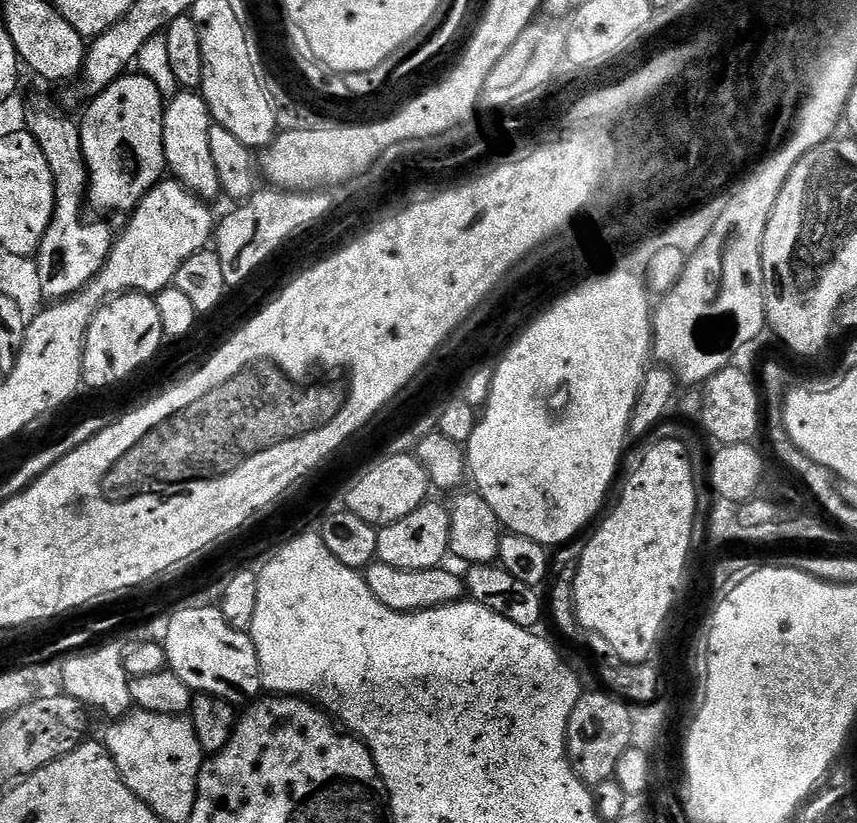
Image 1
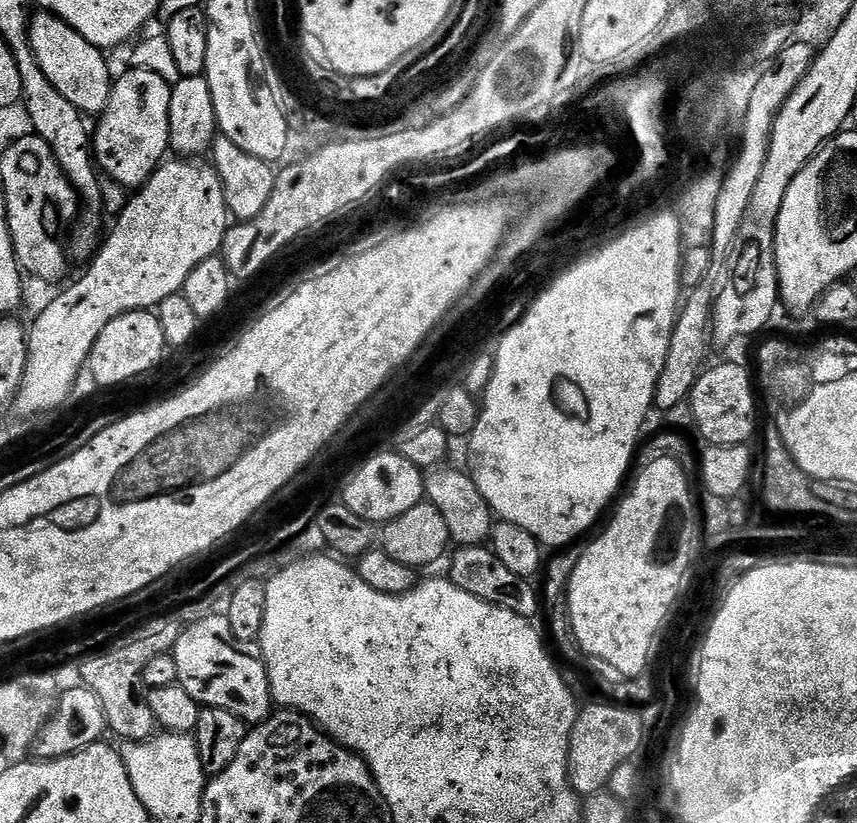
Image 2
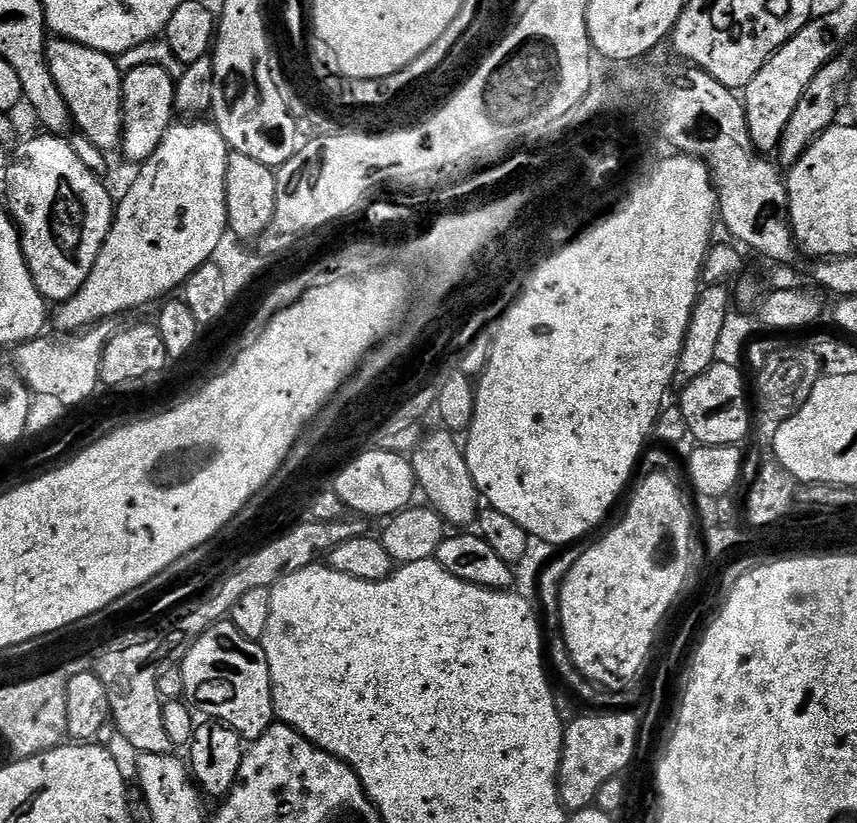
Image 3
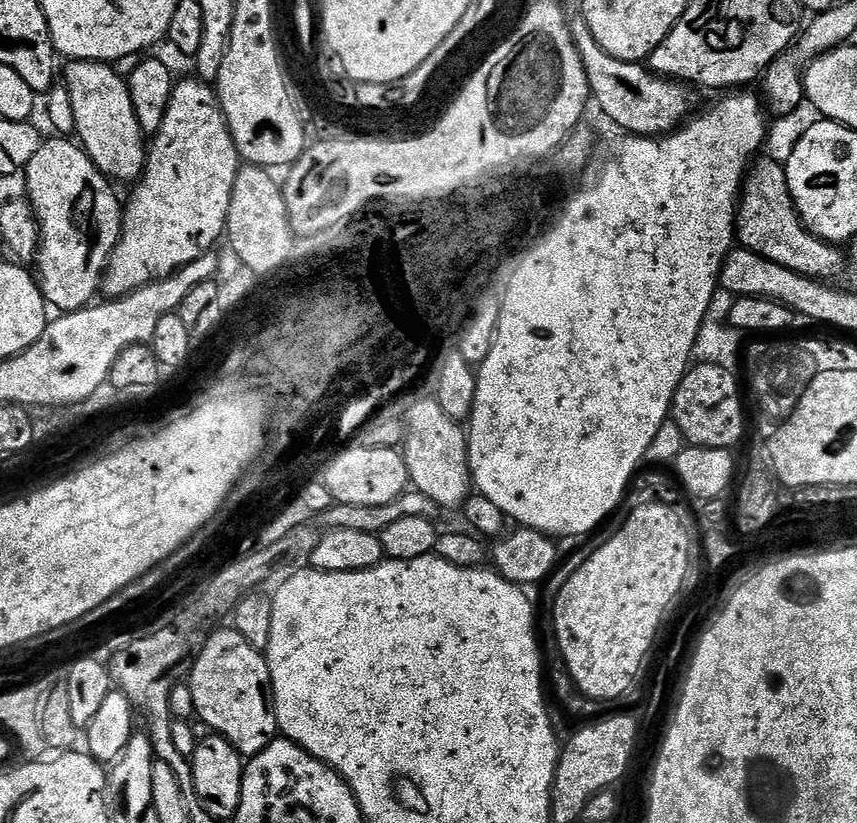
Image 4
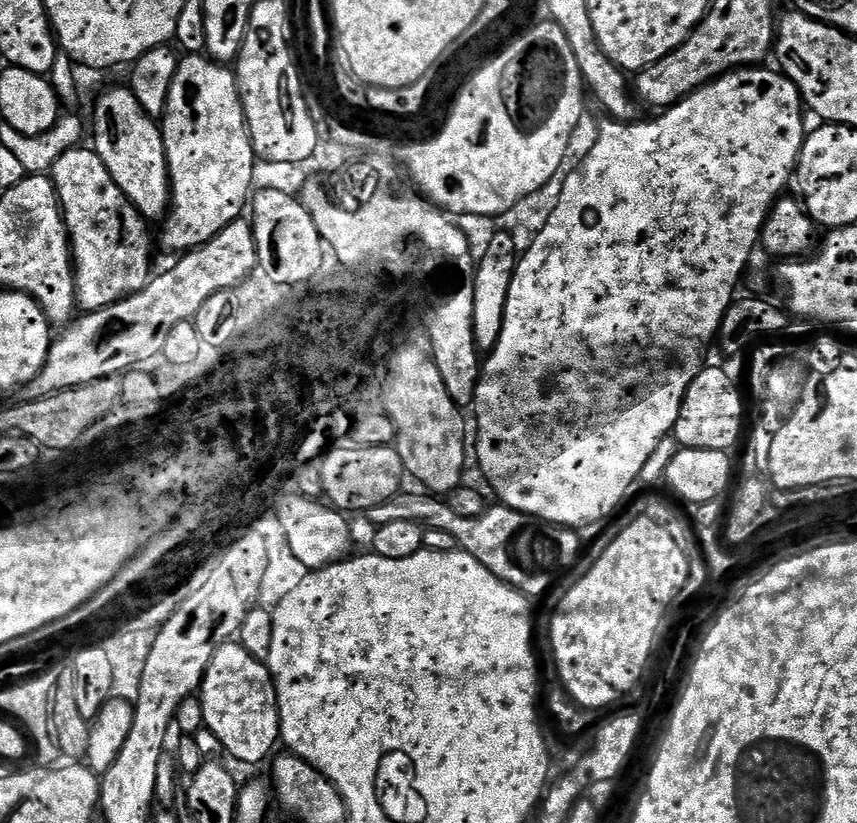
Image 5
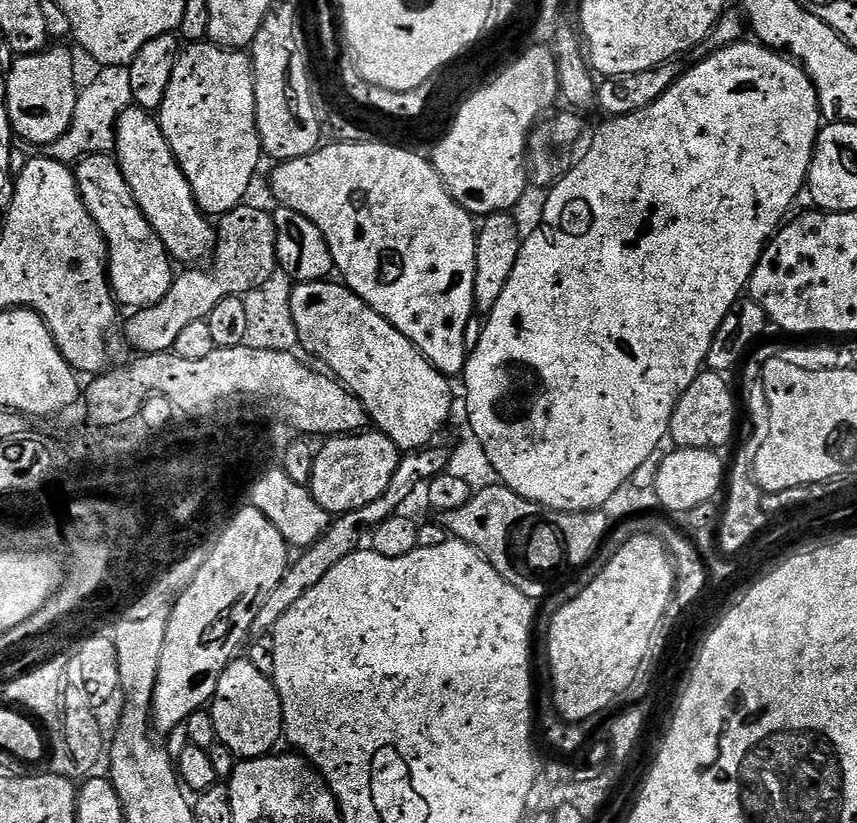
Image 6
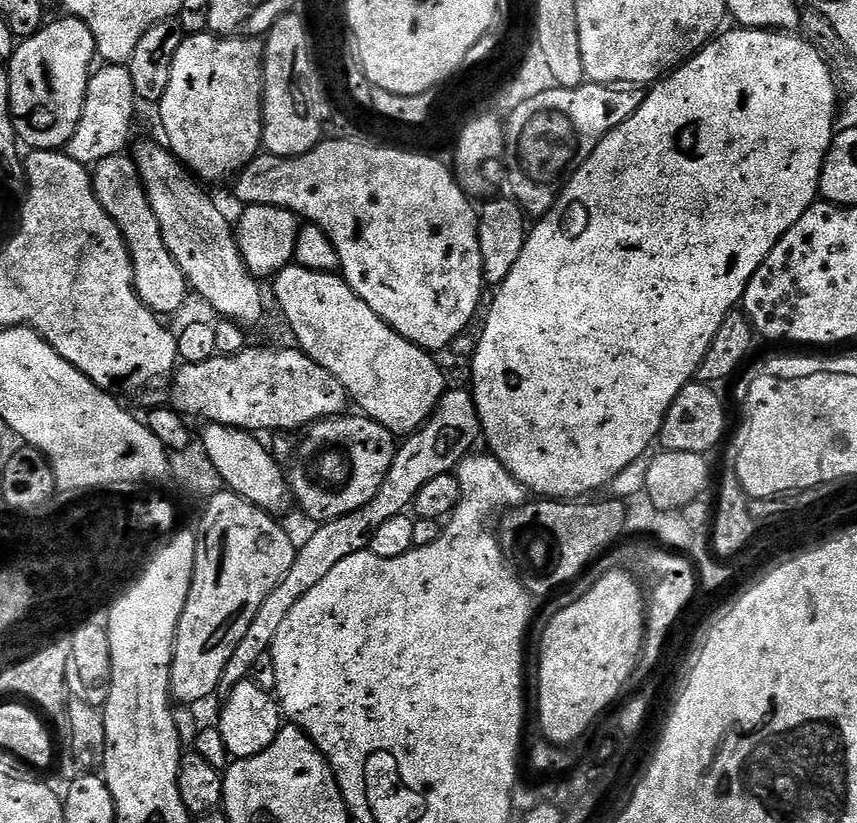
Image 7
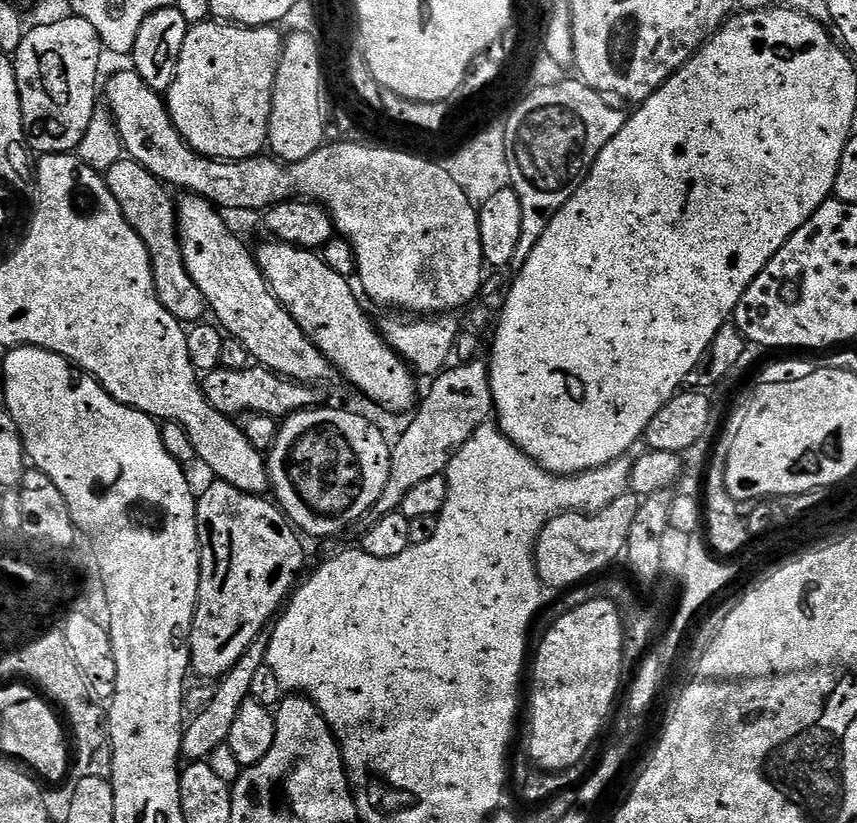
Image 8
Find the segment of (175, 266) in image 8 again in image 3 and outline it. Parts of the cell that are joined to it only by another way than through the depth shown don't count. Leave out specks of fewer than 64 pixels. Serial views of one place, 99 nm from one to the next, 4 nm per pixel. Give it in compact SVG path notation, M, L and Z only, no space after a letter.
M36 134L17 143L6 169L8 210L20 229L20 245L34 278L34 286L48 302L66 301L82 290L110 234L114 215L114 196L112 200L107 186L103 184L104 180L89 165L88 168L84 165L83 158L64 139L60 134Z

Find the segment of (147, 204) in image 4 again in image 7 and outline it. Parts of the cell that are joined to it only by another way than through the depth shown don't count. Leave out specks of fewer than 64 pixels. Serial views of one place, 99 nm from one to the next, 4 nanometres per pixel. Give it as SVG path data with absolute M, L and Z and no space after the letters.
M207 30L185 35L174 66L170 86L158 101L163 139L173 156L192 173L204 180L224 180L235 177L257 156L264 143L264 45L259 39L243 35L218 36Z

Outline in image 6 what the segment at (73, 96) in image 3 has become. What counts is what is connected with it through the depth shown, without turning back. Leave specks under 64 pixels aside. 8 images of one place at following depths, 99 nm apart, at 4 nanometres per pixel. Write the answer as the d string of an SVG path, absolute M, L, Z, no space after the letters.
M133 106L120 115L116 123L114 155L126 178L126 186L134 194L134 202L142 210L146 222L158 234L162 246L173 261L192 266L211 257L216 247L216 228L205 216L190 190L190 182L182 174L170 146L160 129L160 121L149 109Z

